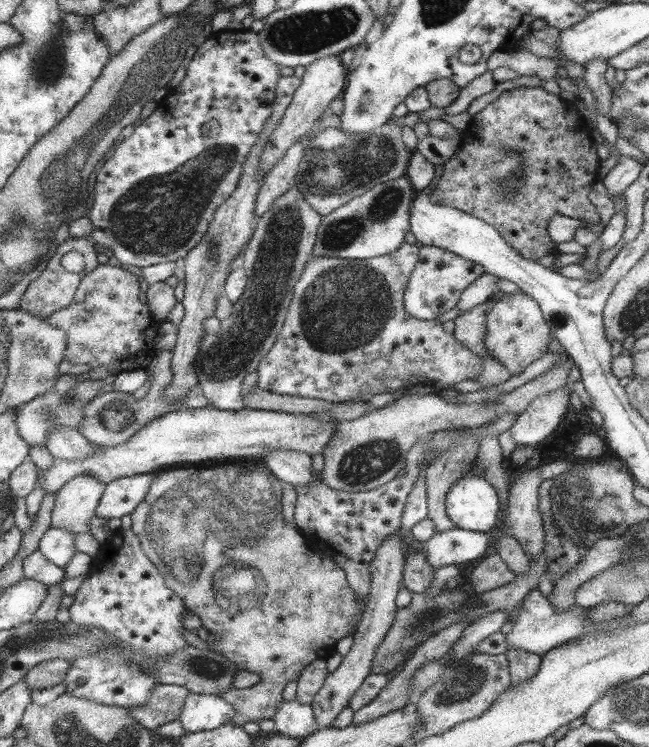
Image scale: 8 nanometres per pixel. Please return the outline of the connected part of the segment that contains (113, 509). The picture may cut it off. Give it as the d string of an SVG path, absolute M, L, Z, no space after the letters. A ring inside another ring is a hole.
M156 474L128 476L108 483L106 494L97 510L97 515L110 519L131 515L143 502Z

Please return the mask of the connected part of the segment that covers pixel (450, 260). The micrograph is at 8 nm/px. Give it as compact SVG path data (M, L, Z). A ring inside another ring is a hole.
M423 245L419 248L419 262L411 272L407 294L404 295L407 312L411 313L413 319L421 319L425 322L438 319L438 316L457 306L463 290L478 280L484 272L483 266L471 260L464 260L453 252L437 246Z

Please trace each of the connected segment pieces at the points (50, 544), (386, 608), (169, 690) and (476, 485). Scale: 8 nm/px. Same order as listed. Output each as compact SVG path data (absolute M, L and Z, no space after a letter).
M53 526L42 539L41 551L58 566L66 569L79 553L77 534Z
M392 533L381 544L378 554L371 562L371 595L369 596L368 602L366 602L361 619L356 622L358 628L352 634L353 645L346 656L343 656L343 661L338 668L326 677L325 683L315 694L311 702L319 729L331 726L336 716L344 708L348 707L349 696L352 696L356 688L364 682L366 676L372 673L372 663L376 647L384 640L388 629L391 628L394 616L396 616L396 594L402 588L404 565L405 550L403 549L403 542L398 533Z
M158 684L146 703L130 707L129 712L144 728L156 730L160 725L179 718L188 694L190 689L186 686Z
M468 474L448 492L447 515L458 528L488 533L501 510L496 491L483 477Z

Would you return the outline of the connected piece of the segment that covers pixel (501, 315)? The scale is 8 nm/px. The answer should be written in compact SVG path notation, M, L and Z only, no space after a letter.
M522 291L506 294L504 298L492 302L489 308L486 340L488 354L512 375L520 375L530 364L549 352L548 344L555 338L548 332L543 311L531 296Z

